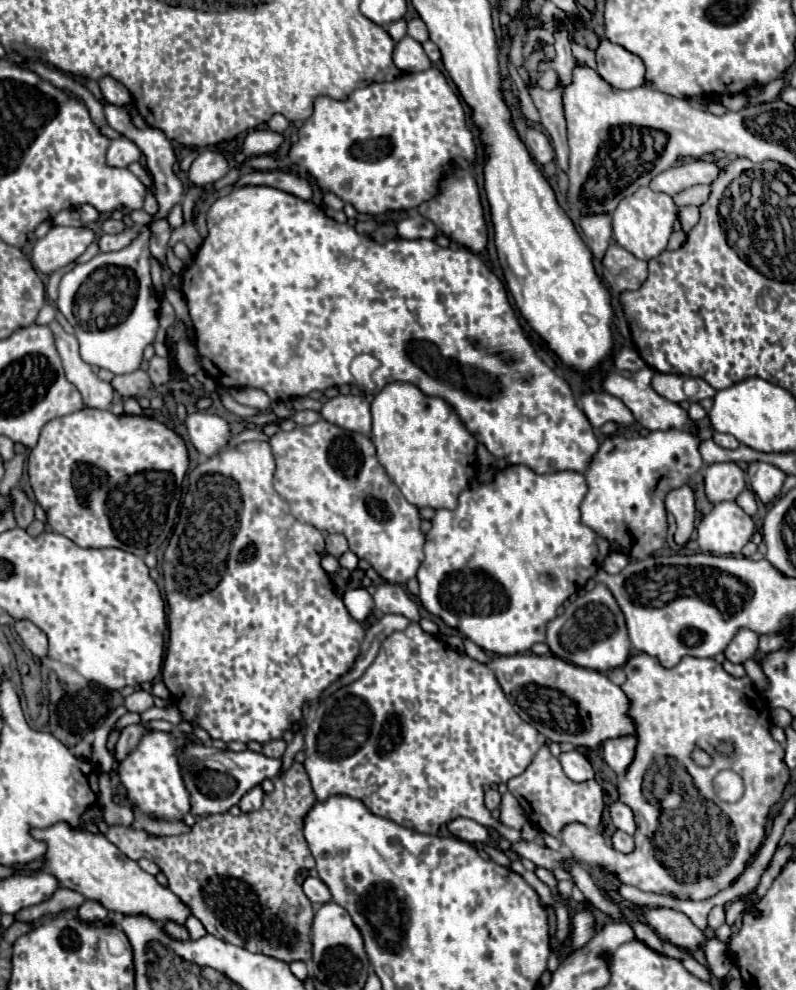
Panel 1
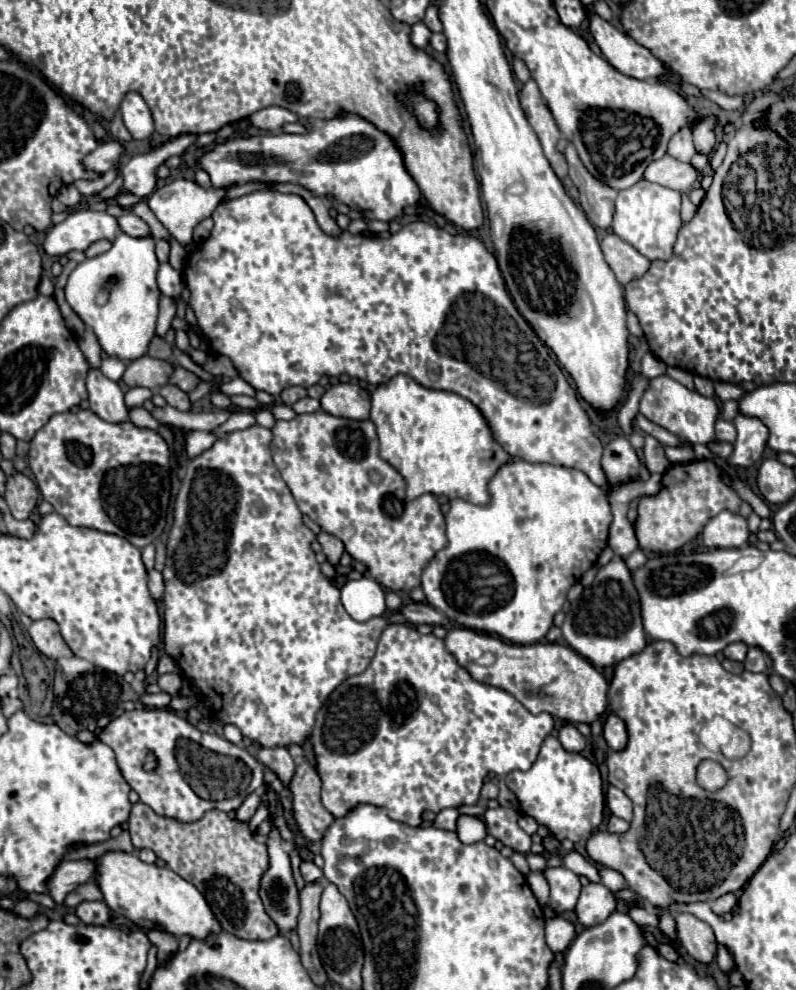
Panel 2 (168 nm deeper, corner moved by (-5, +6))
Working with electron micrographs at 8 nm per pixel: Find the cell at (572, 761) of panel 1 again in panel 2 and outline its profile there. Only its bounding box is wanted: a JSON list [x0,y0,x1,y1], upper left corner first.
[559,724,585,752]

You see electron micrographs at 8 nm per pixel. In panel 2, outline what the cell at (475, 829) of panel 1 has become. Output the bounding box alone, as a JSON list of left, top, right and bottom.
[433,808,459,830]

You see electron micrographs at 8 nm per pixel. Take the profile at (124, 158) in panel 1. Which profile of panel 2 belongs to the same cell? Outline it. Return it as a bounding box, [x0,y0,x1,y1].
[83,138,123,174]

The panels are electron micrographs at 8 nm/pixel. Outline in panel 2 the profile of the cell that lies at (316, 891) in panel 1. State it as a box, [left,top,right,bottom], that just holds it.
[299,862,323,882]

